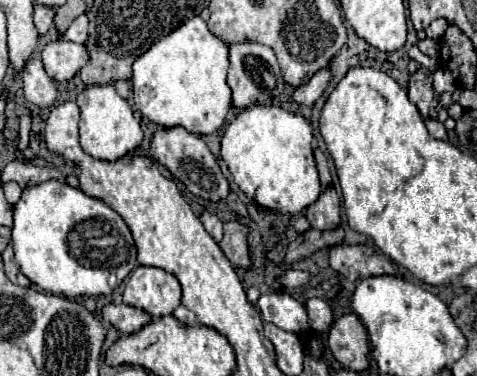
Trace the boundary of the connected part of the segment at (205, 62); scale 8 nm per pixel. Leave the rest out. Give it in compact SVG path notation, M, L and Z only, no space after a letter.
M194 16L172 34L150 46L134 62L132 96L134 106L162 128L182 126L192 134L216 132L232 106L230 88L226 86L228 46L218 40L200 16Z

